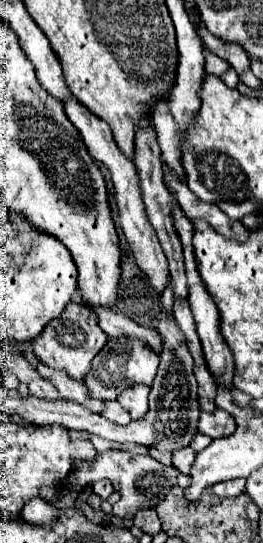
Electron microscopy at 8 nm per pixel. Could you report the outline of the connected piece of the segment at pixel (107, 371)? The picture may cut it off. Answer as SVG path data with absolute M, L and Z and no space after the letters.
M112 340L96 358L90 368L90 376L86 376L84 384L90 388L90 394L98 400L116 400L116 396L134 384L148 384L152 386L152 380L156 376L160 358L154 354L150 346L146 346L142 340L126 340L118 342Z

